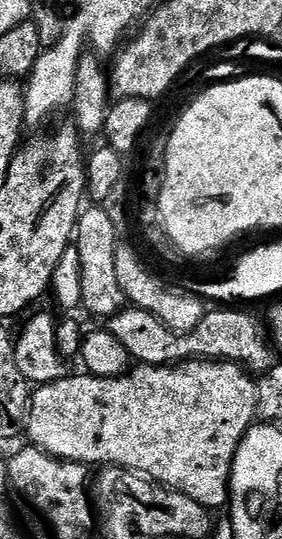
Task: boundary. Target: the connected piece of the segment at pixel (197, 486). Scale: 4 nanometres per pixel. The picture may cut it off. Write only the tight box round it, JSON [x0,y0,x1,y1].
[26,360,258,510]

